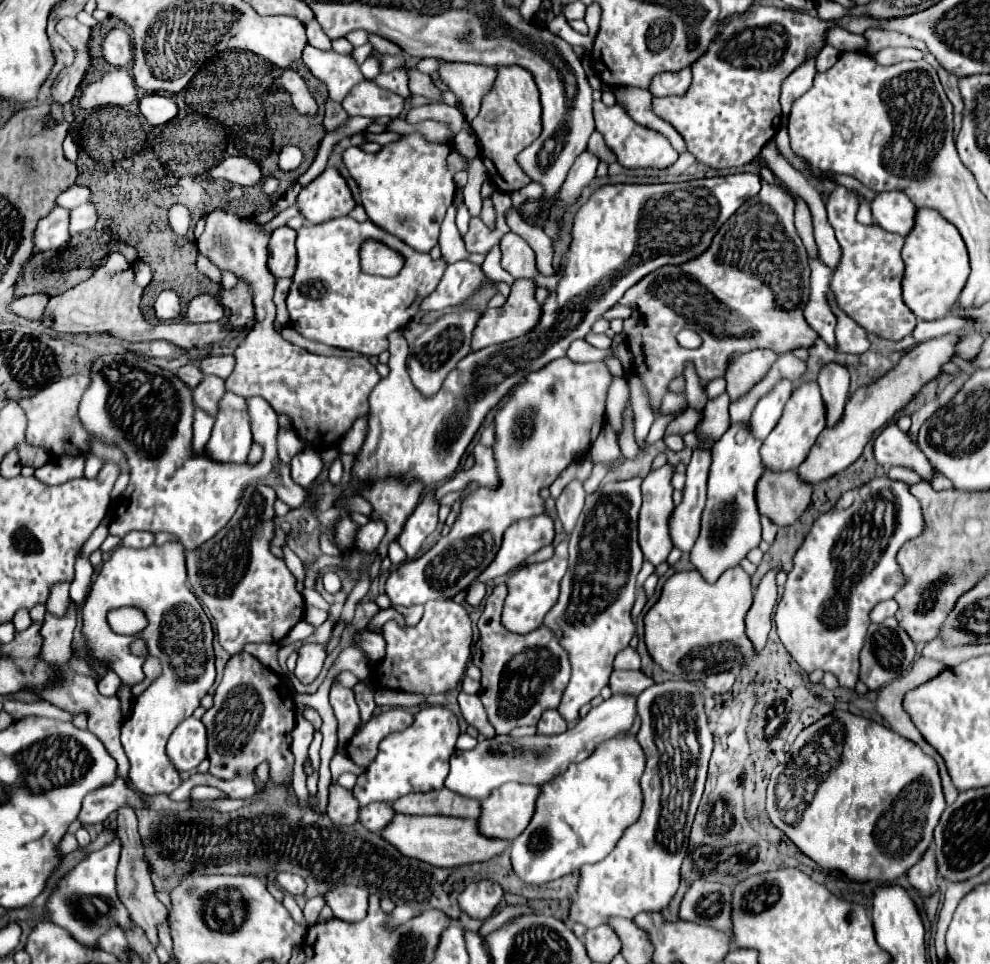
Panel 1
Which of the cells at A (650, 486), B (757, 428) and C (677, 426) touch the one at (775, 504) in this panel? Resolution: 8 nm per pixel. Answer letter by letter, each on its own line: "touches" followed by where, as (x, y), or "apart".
A: apart
B: apart
C: apart

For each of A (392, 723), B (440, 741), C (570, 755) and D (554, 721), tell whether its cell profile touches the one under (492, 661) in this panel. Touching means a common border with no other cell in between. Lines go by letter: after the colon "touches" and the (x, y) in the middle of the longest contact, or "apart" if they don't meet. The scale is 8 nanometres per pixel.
A: apart
B: apart
C: touches (501, 734)
D: touches (543, 712)

